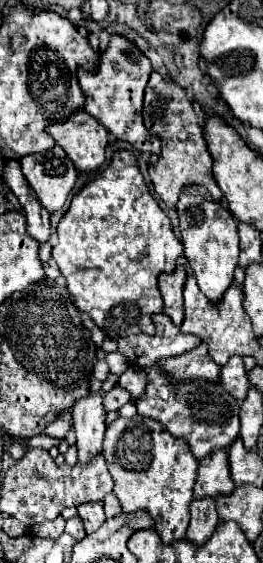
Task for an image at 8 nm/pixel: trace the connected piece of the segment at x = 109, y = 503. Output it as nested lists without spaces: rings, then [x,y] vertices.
[[[106,494],[106,496],[104,496],[104,500],[102,500],[102,504],[104,504],[104,512],[106,512],[106,516],[108,516],[108,518],[118,516],[118,514],[122,512],[120,502],[118,502],[118,498],[116,498],[114,494]]]

